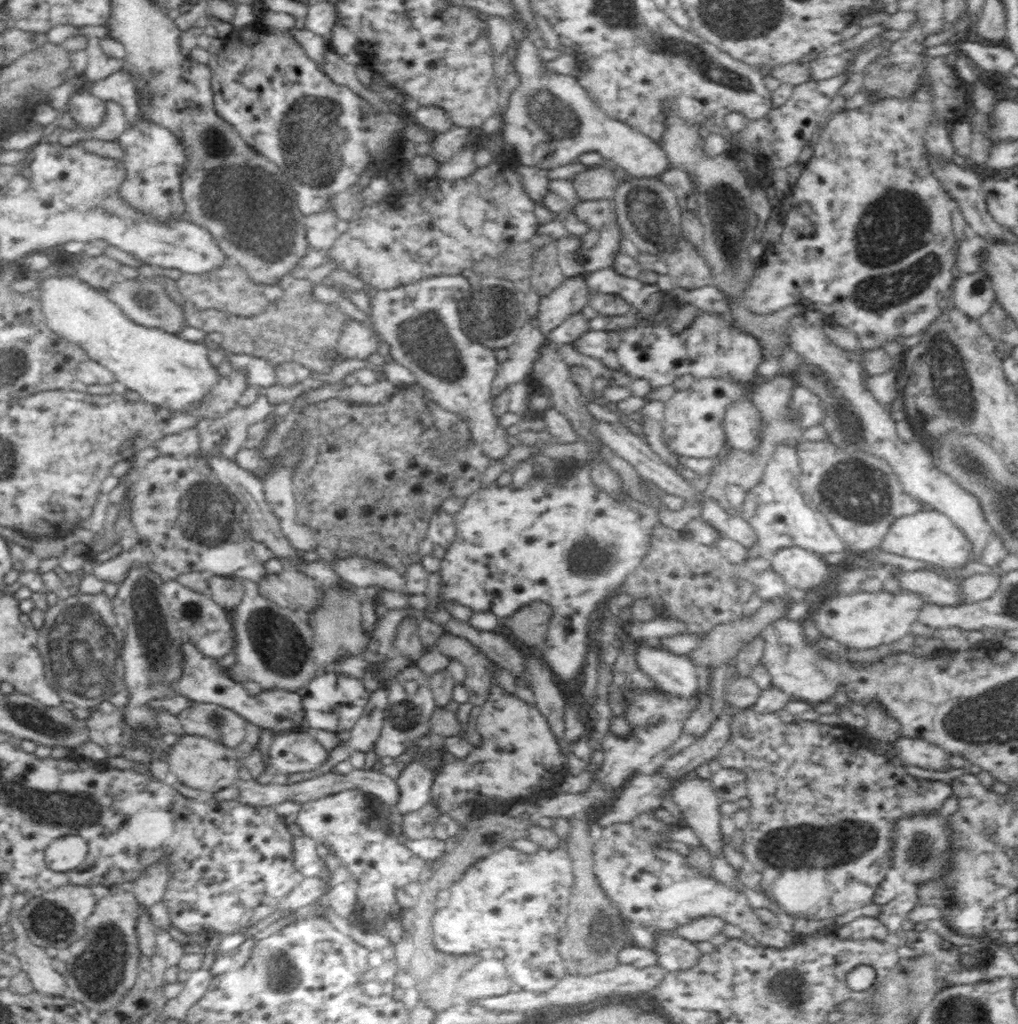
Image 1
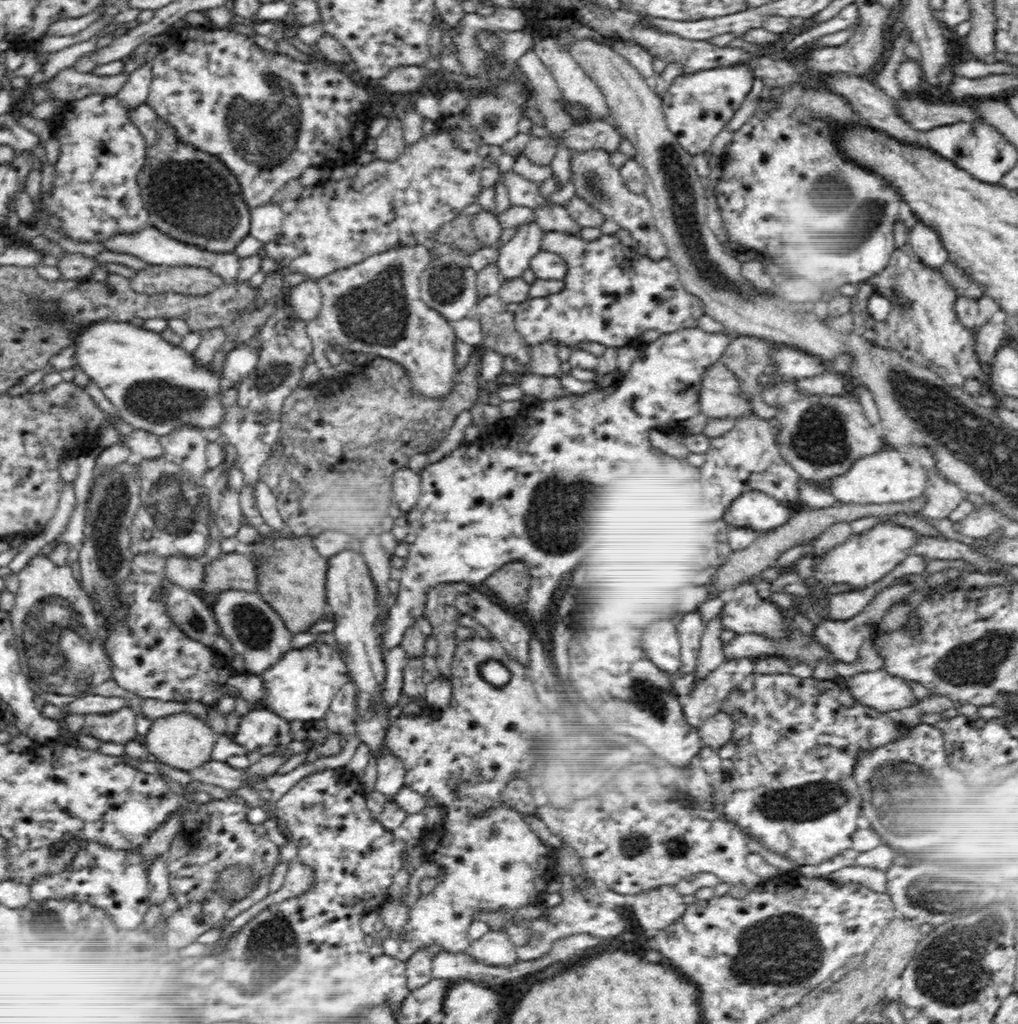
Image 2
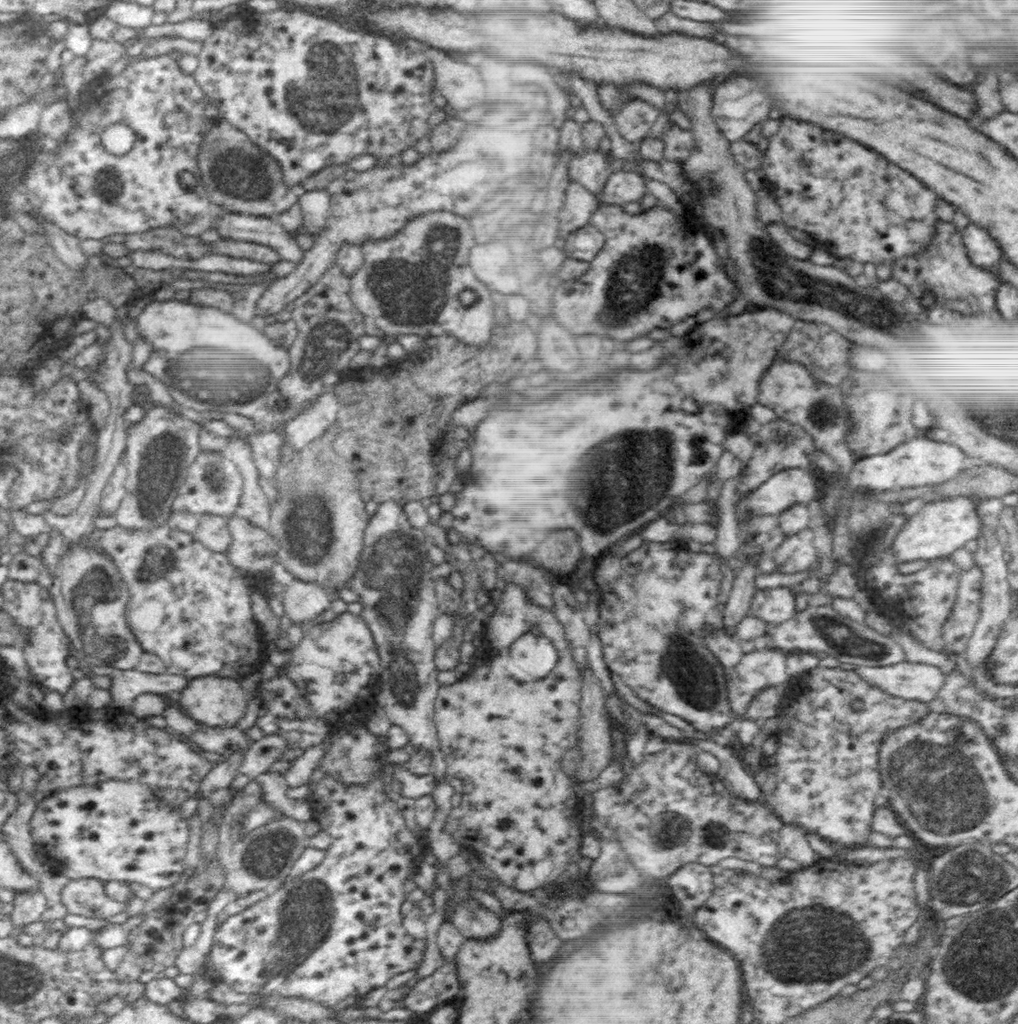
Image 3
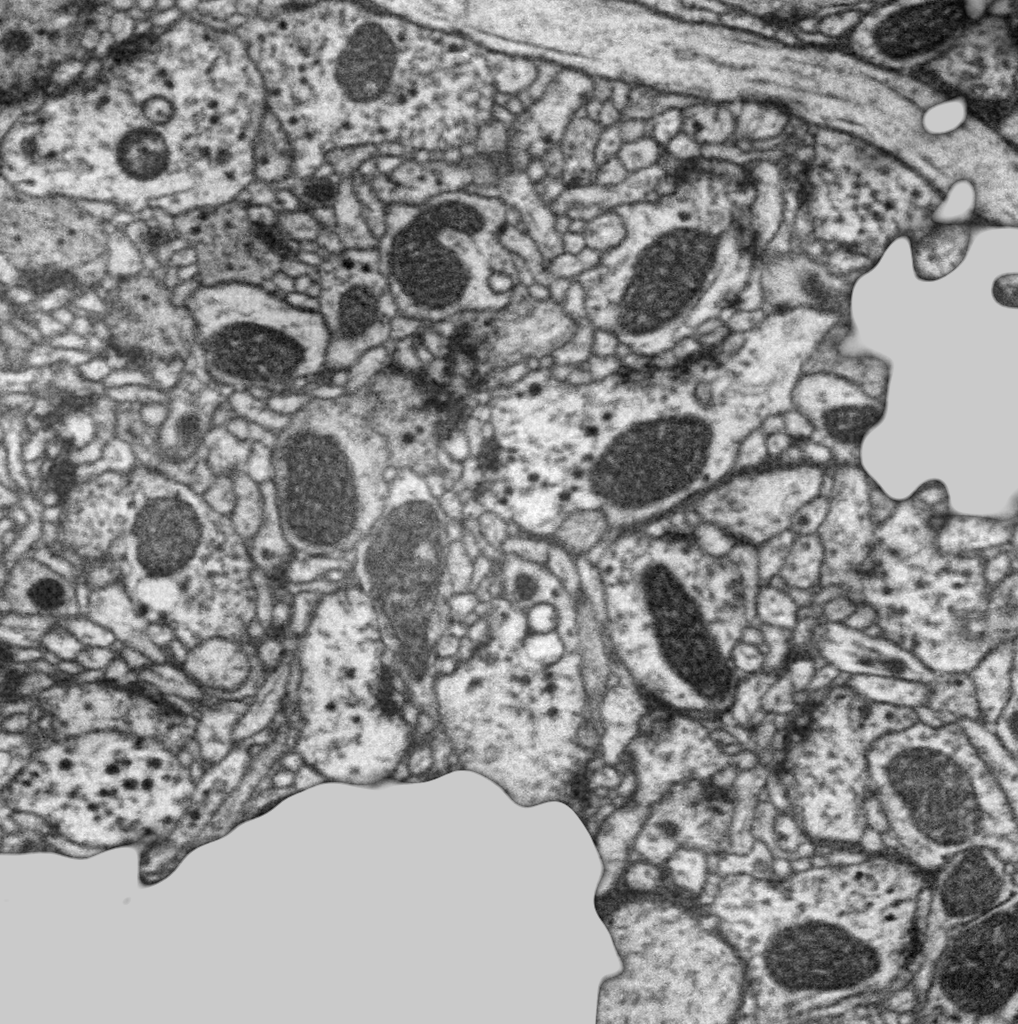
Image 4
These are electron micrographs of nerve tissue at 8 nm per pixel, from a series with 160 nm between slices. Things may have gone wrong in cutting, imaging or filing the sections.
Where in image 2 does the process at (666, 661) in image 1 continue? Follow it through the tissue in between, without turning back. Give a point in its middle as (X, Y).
(661, 642)

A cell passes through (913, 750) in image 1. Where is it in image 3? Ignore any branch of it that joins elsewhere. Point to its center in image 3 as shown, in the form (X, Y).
(922, 682)

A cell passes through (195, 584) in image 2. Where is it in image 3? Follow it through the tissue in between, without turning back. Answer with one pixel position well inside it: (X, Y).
(213, 532)

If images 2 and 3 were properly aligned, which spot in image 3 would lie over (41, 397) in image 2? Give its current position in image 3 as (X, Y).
(90, 373)

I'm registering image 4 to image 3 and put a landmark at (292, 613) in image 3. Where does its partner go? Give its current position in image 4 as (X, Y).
(307, 597)

